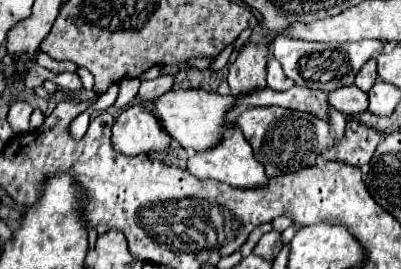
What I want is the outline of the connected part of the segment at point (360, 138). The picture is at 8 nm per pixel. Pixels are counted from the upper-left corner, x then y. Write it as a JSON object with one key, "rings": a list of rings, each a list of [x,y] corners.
{"rings":[[[349,120],[345,126],[345,136],[339,142],[335,142],[325,154],[321,154],[321,158],[363,166],[371,160],[379,142],[381,142],[381,132],[357,120]]]}

